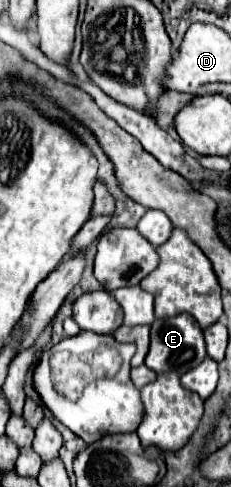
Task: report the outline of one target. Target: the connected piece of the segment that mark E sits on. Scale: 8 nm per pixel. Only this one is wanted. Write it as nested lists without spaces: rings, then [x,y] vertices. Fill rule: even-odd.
[[[181,313],[171,319],[155,319],[151,323],[151,349],[145,357],[145,365],[157,373],[175,371],[177,375],[183,375],[197,367],[207,357],[205,351],[205,339],[199,323],[189,315]]]

